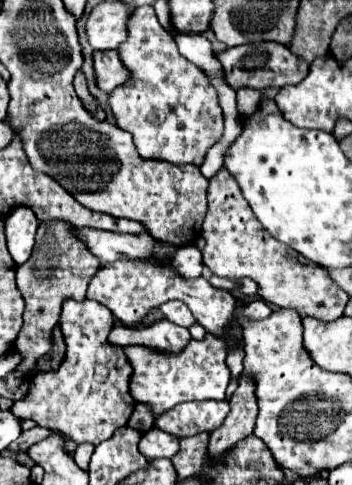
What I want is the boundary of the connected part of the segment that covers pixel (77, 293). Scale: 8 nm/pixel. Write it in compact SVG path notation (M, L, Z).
M62 221L40 223L36 233L36 245L30 259L16 269L16 283L26 301L24 325L16 339L16 349L22 353L22 361L16 367L16 373L22 377L34 377L38 373L38 359L46 357L52 349L52 329L60 319L62 303L66 299L84 301L88 281L102 267L102 263L92 257L92 253L72 237L72 227Z

